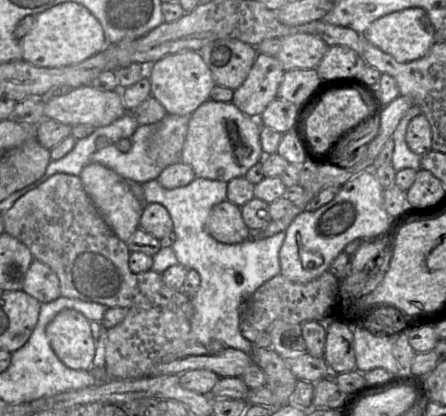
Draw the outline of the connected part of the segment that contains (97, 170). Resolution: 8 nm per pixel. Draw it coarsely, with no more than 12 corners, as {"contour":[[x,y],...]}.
{"contour":[[99,163],[79,177],[106,224],[127,242],[144,204],[129,182]]}

